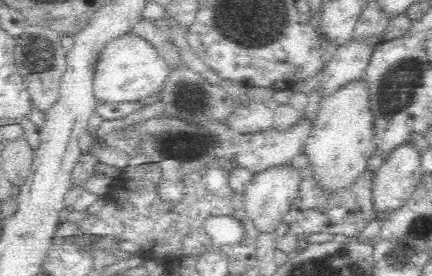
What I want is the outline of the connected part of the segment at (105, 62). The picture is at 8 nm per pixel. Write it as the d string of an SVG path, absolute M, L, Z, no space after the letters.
M130 34L106 46L96 64L95 72L93 94L97 104L98 102L138 102L162 90L170 74L170 68L158 60L156 52L148 42Z

